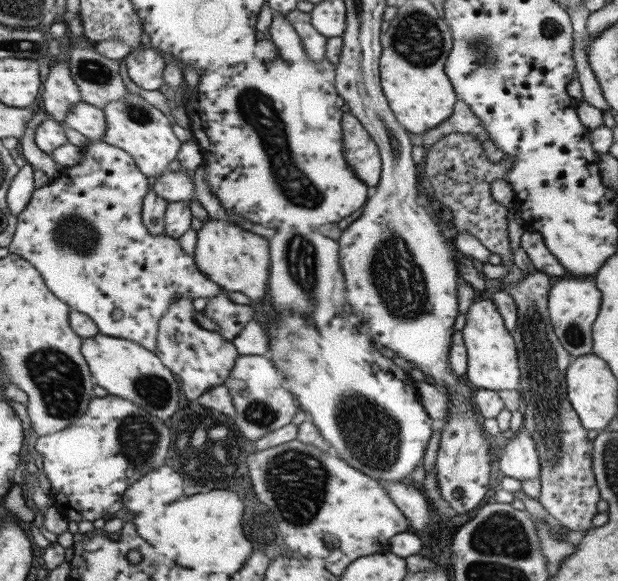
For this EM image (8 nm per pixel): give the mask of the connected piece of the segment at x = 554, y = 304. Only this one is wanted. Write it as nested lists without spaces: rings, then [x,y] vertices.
[[[562,277],[548,290],[548,317],[553,332],[571,357],[592,352],[591,325],[597,316],[601,297],[594,279],[587,277]]]

